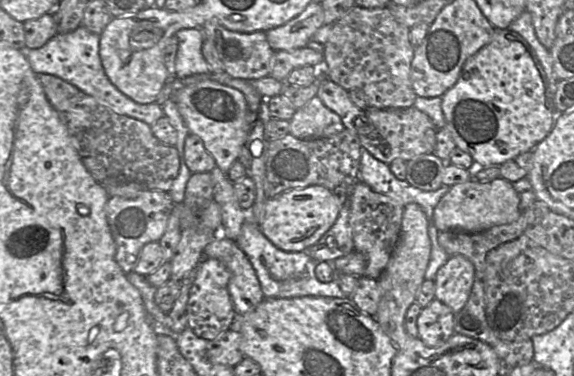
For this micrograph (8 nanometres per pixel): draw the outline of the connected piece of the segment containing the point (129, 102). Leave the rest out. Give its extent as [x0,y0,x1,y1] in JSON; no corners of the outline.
[21,25,164,127]

